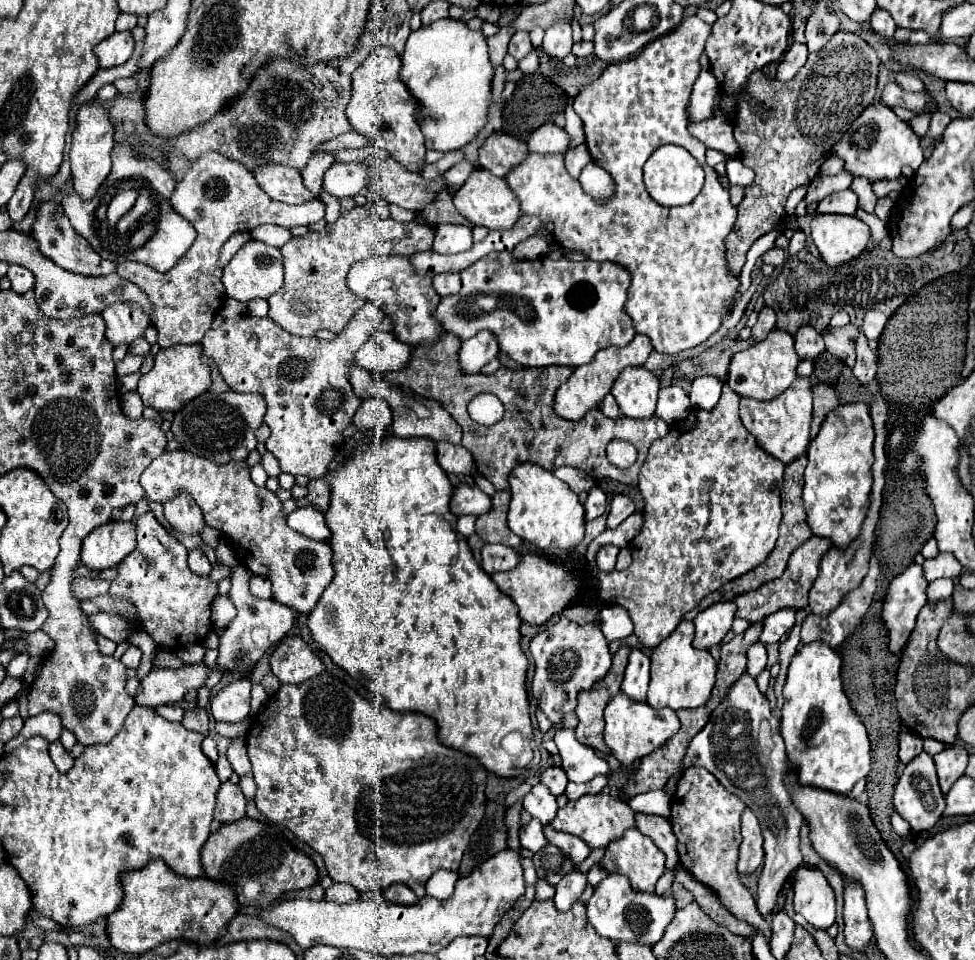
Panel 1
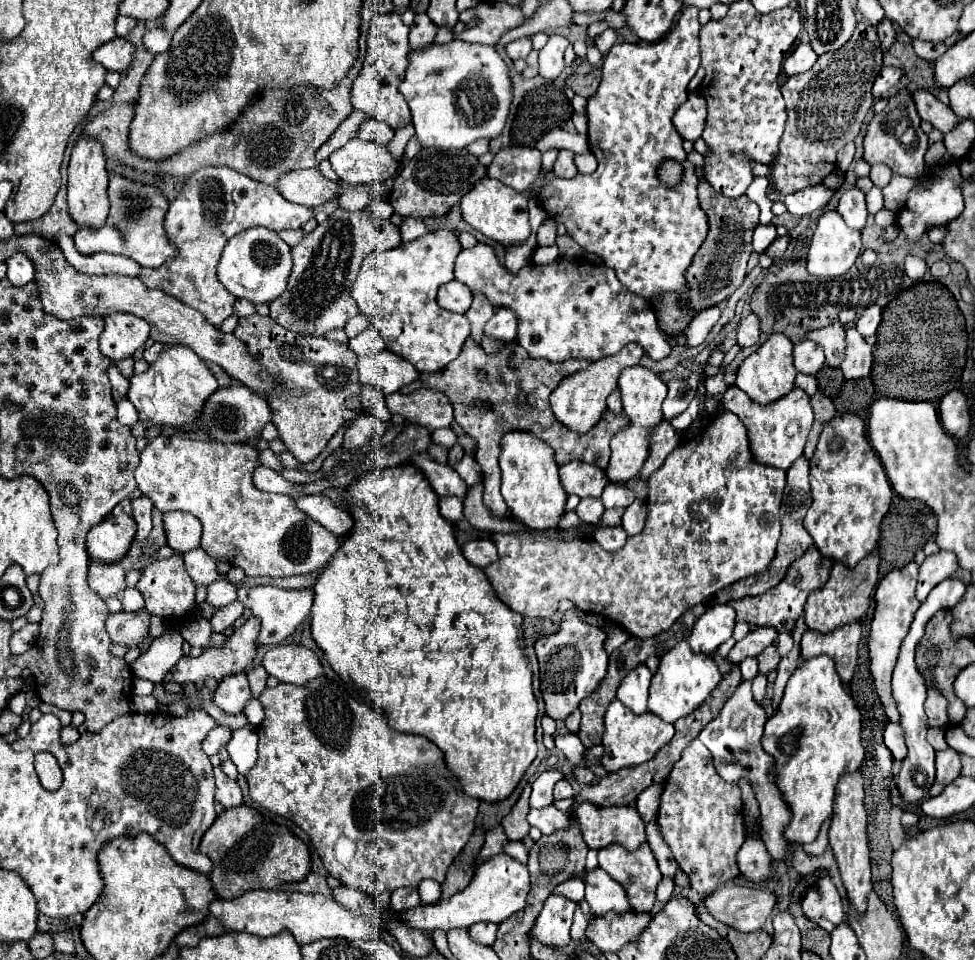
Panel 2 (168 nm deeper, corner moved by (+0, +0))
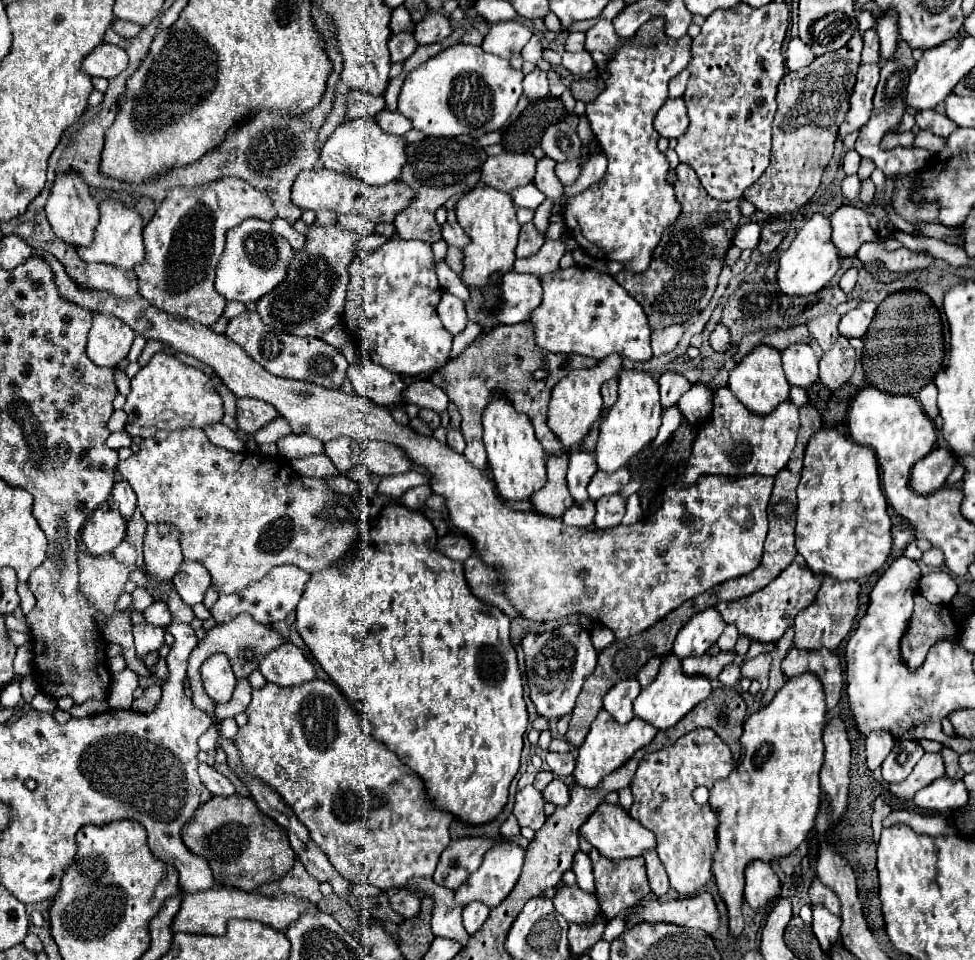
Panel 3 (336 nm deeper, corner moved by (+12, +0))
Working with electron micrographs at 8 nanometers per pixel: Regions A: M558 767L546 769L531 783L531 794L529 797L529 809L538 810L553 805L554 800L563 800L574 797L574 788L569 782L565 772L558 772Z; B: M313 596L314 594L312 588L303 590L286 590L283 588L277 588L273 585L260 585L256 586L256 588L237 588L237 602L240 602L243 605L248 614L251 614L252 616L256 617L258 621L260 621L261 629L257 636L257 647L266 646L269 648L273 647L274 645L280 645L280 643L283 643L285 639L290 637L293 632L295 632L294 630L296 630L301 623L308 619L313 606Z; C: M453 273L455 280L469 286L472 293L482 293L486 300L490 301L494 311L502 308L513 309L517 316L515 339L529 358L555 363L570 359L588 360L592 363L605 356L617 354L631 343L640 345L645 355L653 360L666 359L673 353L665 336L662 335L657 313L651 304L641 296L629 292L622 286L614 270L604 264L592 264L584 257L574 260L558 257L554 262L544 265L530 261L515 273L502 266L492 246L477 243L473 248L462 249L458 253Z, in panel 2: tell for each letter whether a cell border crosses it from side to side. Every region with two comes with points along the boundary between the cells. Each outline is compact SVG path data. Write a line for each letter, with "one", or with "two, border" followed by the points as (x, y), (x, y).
A: two, border (565, 775), (552, 788), (553, 800)
B: one
C: one

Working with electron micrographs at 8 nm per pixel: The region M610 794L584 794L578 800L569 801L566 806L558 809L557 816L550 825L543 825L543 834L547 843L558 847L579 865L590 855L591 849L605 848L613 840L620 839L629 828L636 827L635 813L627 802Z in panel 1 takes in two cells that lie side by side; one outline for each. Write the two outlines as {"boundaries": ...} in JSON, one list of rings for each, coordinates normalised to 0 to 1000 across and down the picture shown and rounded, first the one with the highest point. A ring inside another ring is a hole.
{"boundaries":[[[[599,827],[593,833],[584,834],[581,840],[572,843],[571,850],[564,855],[569,865],[589,869],[605,884],[621,883],[629,875],[636,874],[645,863],[652,861],[651,847],[643,835],[626,827]]],[[[557,859],[557,869],[561,873],[561,878],[576,885],[577,891],[584,893],[590,901],[598,899],[605,891],[605,882],[602,882],[599,875],[596,875],[594,871],[569,865],[563,859]]]]}

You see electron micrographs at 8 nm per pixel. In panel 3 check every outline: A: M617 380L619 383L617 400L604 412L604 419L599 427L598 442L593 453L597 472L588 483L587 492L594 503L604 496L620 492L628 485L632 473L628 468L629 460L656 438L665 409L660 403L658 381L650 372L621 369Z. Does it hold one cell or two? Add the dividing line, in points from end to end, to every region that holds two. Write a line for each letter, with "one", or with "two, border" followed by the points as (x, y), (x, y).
A: two, border (627, 467), (620, 467), (616, 471), (597, 471)

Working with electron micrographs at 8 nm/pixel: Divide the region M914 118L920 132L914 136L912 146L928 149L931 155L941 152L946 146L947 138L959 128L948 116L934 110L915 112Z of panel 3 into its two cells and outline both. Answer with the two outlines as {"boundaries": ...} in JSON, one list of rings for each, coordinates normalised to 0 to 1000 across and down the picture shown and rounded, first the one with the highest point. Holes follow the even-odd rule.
{"boundaries":[[[[945,115],[938,117],[937,123],[939,123],[938,127],[942,132],[944,132],[944,135],[949,135],[959,142],[969,145],[976,141],[976,139],[981,136],[981,133],[984,133],[972,121],[963,119],[958,115]]],[[[944,135],[944,138],[937,142],[935,152],[952,155],[955,161],[957,161],[967,156],[968,152],[970,152],[970,147],[971,145],[969,144],[959,142],[949,135]]]]}

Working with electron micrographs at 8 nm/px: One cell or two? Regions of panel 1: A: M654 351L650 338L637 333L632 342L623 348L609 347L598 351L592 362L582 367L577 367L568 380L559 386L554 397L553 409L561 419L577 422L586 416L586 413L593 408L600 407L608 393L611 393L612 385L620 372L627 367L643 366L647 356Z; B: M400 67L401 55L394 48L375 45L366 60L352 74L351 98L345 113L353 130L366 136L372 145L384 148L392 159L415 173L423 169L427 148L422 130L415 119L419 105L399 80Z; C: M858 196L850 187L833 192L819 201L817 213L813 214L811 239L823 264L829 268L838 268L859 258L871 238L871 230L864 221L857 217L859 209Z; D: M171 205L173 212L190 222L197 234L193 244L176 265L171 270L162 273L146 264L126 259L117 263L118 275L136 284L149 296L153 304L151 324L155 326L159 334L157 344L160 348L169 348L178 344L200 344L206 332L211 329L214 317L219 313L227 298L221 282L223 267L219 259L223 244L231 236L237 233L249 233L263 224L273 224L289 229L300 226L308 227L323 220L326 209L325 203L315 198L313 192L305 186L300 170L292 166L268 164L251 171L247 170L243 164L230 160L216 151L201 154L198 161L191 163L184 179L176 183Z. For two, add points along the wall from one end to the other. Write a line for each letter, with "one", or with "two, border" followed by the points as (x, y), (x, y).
A: one
B: one
C: two, border (817, 213), (837, 213), (856, 215)
D: two, border (253, 171), (257, 183), (274, 199), (288, 204), (298, 204), (315, 199)

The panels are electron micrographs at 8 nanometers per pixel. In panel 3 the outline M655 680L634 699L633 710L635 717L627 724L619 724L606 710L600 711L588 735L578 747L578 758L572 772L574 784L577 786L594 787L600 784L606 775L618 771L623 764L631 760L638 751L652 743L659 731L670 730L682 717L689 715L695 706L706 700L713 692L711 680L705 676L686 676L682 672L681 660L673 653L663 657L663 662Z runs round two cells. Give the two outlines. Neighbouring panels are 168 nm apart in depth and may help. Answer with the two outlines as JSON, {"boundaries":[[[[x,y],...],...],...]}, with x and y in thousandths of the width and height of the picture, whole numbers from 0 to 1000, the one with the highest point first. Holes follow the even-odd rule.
{"boundaries":[[[[690,680],[680,684],[680,690],[672,708],[650,728],[649,740],[651,747],[669,754],[674,760],[687,760],[699,747],[707,745],[713,735],[724,729],[731,721],[729,708],[723,704],[704,704],[699,700],[698,688]]],[[[617,739],[605,755],[603,766],[592,779],[593,790],[590,791],[591,796],[587,804],[589,817],[599,820],[613,819],[622,807],[634,803],[634,800],[647,792],[654,782],[669,774],[671,768],[675,765],[674,758],[662,752],[662,750],[657,750],[657,748],[650,747],[649,750],[638,755],[630,750],[626,744],[623,744],[622,740]]]]}

